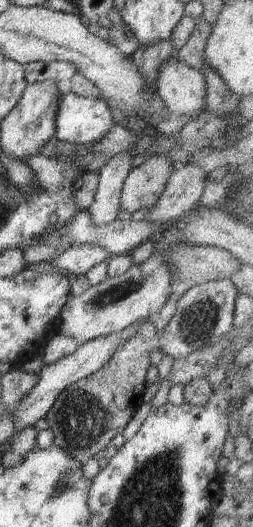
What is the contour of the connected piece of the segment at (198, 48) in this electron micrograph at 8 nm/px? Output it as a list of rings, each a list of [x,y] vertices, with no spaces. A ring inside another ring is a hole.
[[[203,16],[196,18],[195,30],[192,32],[187,43],[179,50],[178,59],[181,62],[201,71],[203,64],[206,64],[205,47],[212,27],[205,22]]]

